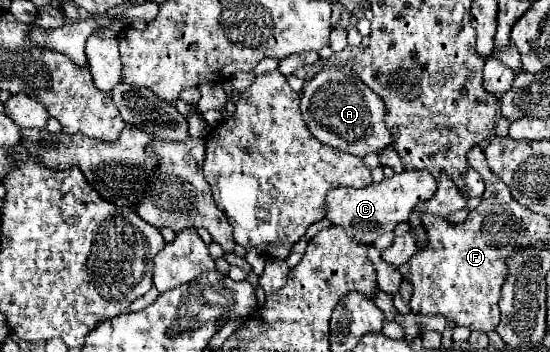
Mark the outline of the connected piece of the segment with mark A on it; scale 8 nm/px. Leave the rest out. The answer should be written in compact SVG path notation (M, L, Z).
M321 70L309 82L305 82L301 94L301 114L311 134L341 152L365 156L369 152L381 152L391 144L391 134L385 126L385 104L367 88L357 76L343 74L339 70Z

